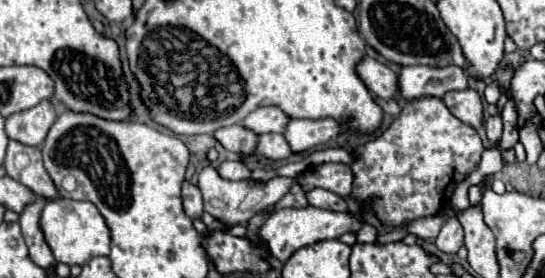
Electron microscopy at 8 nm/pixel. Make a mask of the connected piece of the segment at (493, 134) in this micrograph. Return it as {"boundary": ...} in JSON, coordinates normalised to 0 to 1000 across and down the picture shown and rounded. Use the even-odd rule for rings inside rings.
{"boundary":[[[901,417],[894,424],[890,439],[890,468],[894,468],[894,496],[901,518],[912,518],[916,496],[919,496],[919,475],[923,475],[923,439],[919,439],[919,417]]]}

